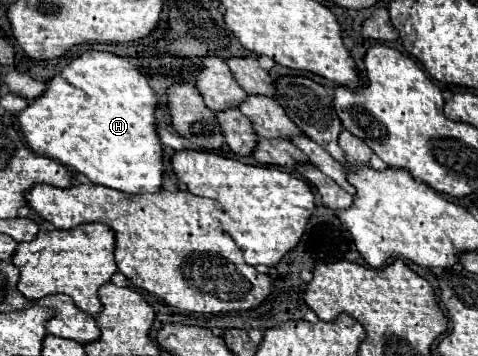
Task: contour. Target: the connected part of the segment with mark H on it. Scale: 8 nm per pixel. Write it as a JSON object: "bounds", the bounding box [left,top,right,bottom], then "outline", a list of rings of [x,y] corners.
{"bounds":[18,50,164,194],"outline":[[[92,50],[80,58],[74,58],[60,74],[56,74],[48,82],[46,92],[18,114],[18,122],[22,134],[36,154],[62,162],[64,166],[88,176],[94,184],[126,194],[160,192],[164,148],[156,132],[156,106],[156,92],[148,86],[146,76],[140,74],[126,58]]]}

